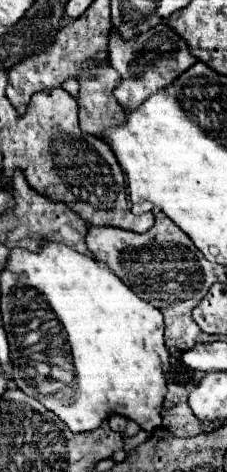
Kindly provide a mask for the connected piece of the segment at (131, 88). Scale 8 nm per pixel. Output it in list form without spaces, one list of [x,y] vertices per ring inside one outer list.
[[[160,23],[152,31],[136,35],[130,41],[124,41],[116,29],[110,35],[110,65],[122,77],[122,85],[114,91],[114,97],[124,107],[124,111],[142,105],[150,97],[150,93],[156,93],[156,89],[164,89],[164,85],[170,85],[194,63],[196,57],[192,57],[188,45],[180,41],[176,31],[170,29],[166,23]]]

